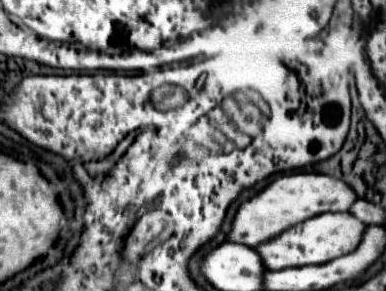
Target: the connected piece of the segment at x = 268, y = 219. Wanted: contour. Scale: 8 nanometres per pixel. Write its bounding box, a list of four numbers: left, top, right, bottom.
[228,174,358,248]

